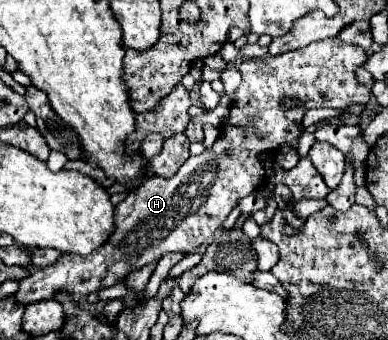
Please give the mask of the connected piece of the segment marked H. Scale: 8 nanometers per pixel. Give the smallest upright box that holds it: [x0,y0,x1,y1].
[16,38,370,304]

